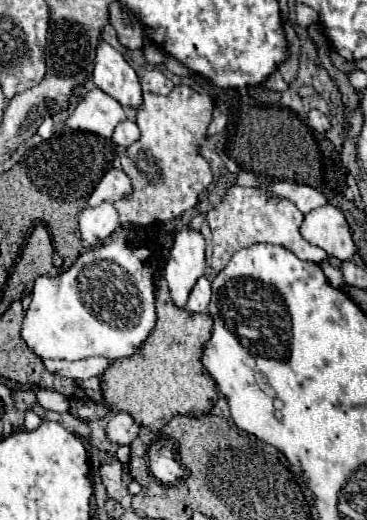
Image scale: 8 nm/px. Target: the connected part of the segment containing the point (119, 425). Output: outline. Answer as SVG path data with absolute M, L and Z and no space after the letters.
M117 411L111 415L109 425L107 425L109 441L119 443L119 445L129 445L137 437L137 433L139 433L139 425L129 413Z

